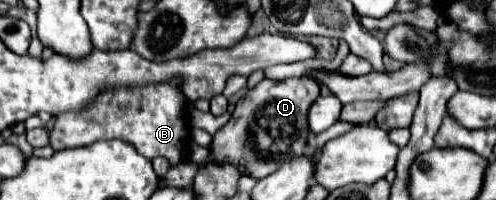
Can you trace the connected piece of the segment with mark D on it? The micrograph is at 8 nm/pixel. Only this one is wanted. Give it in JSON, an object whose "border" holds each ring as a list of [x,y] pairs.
{"border":[[[313,76],[263,80],[247,92],[235,106],[231,120],[213,136],[211,158],[217,162],[237,164],[245,174],[253,178],[265,178],[273,174],[285,160],[305,156],[309,124],[307,110],[319,96],[319,82]]]}

